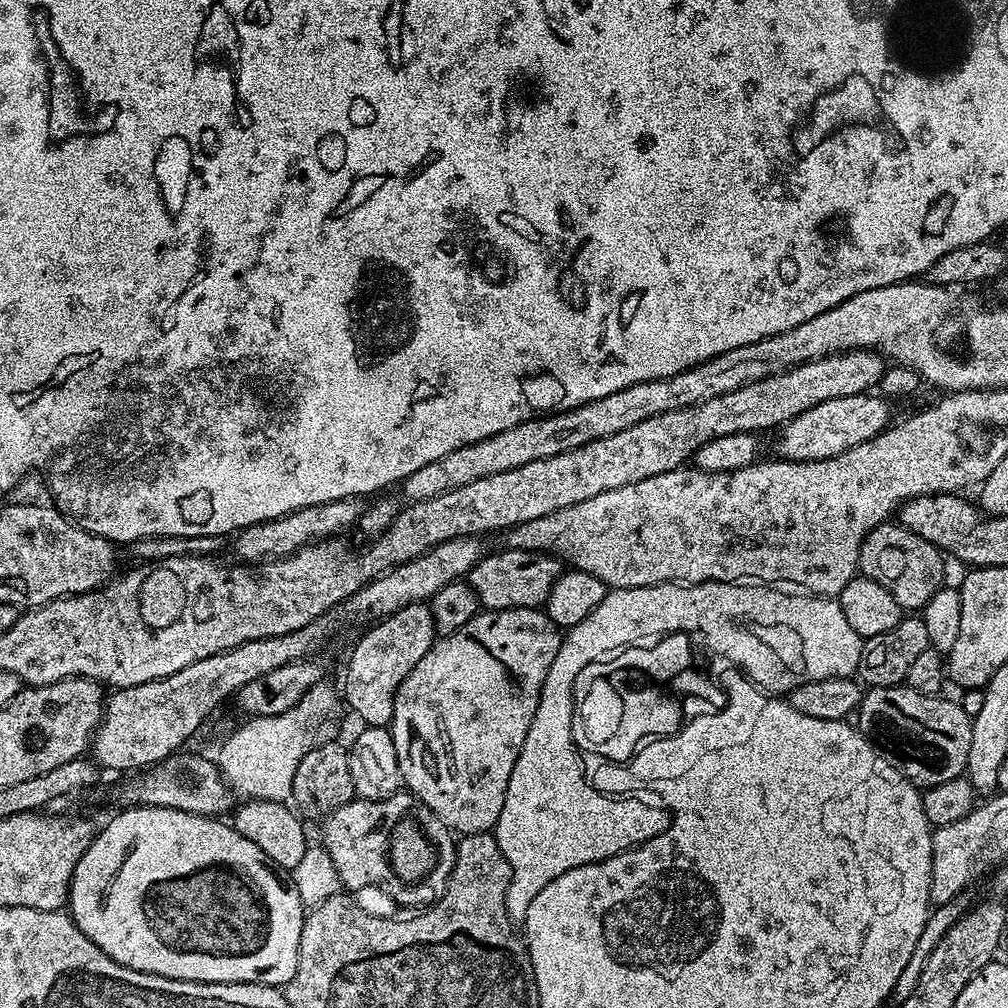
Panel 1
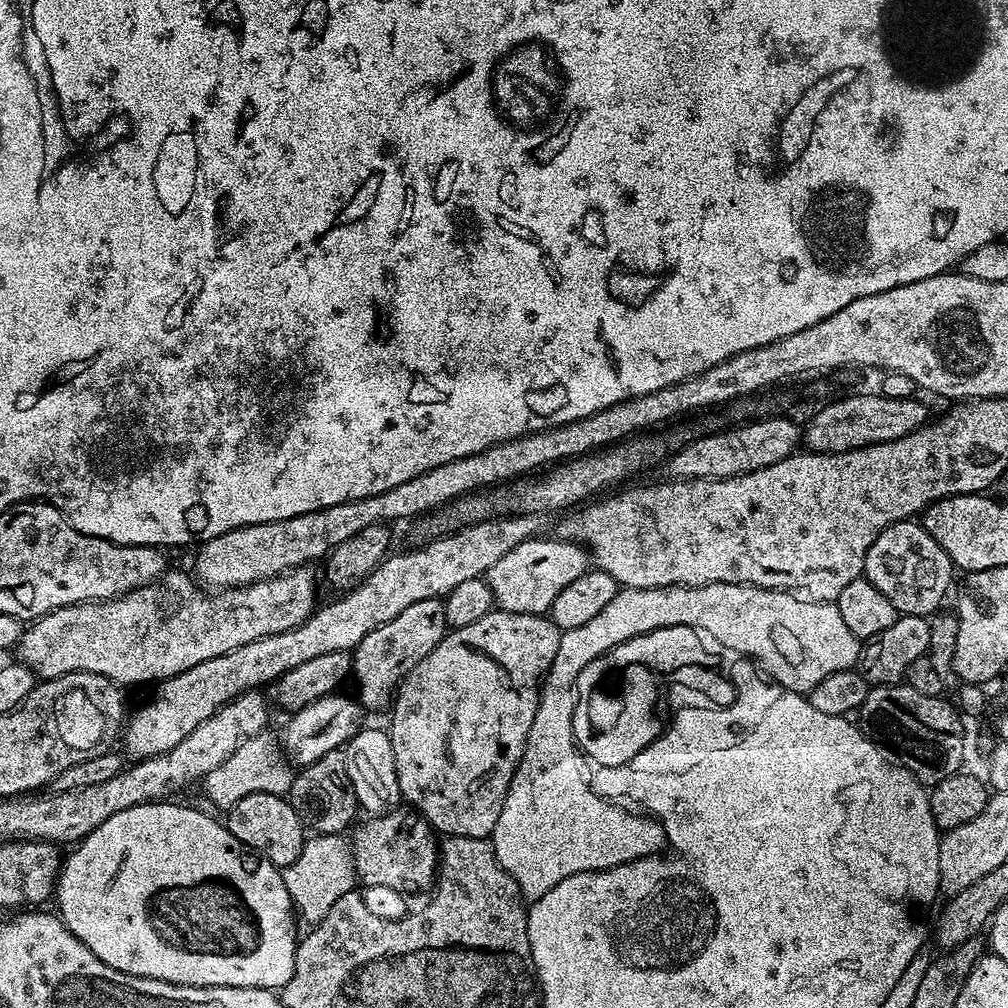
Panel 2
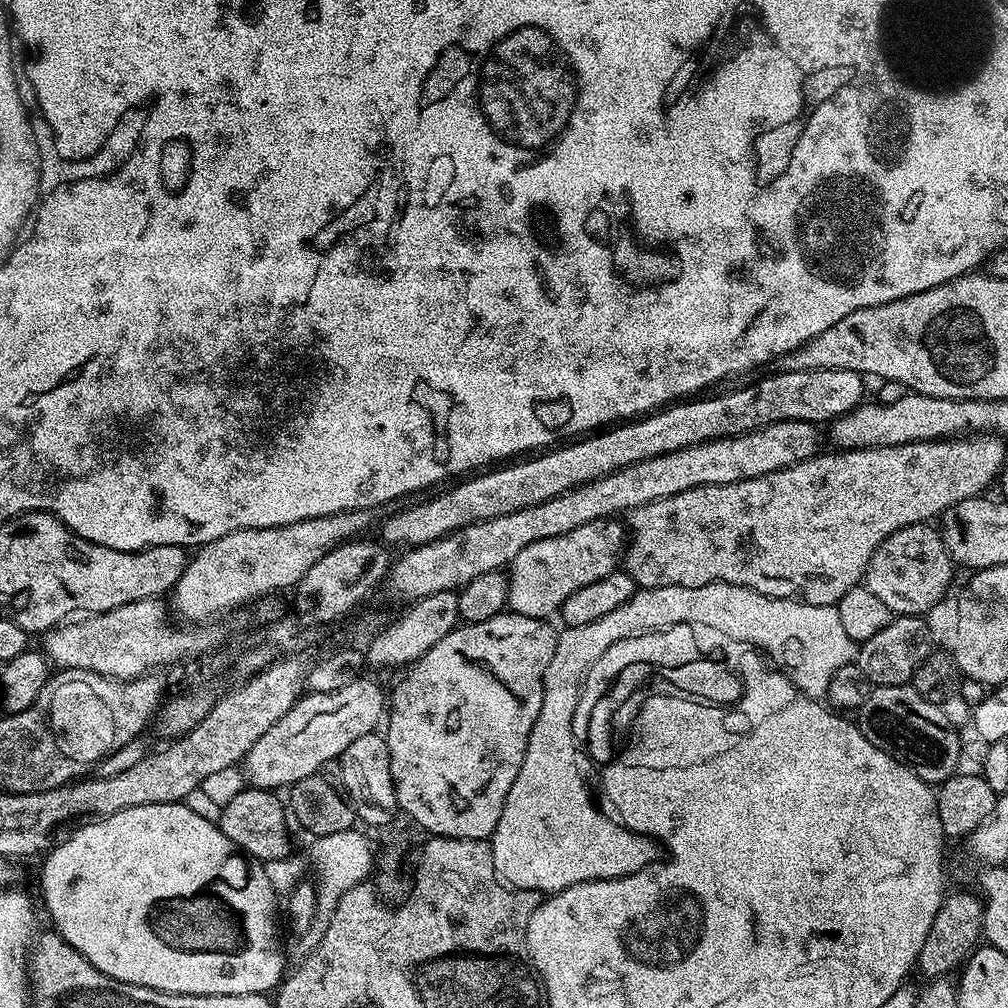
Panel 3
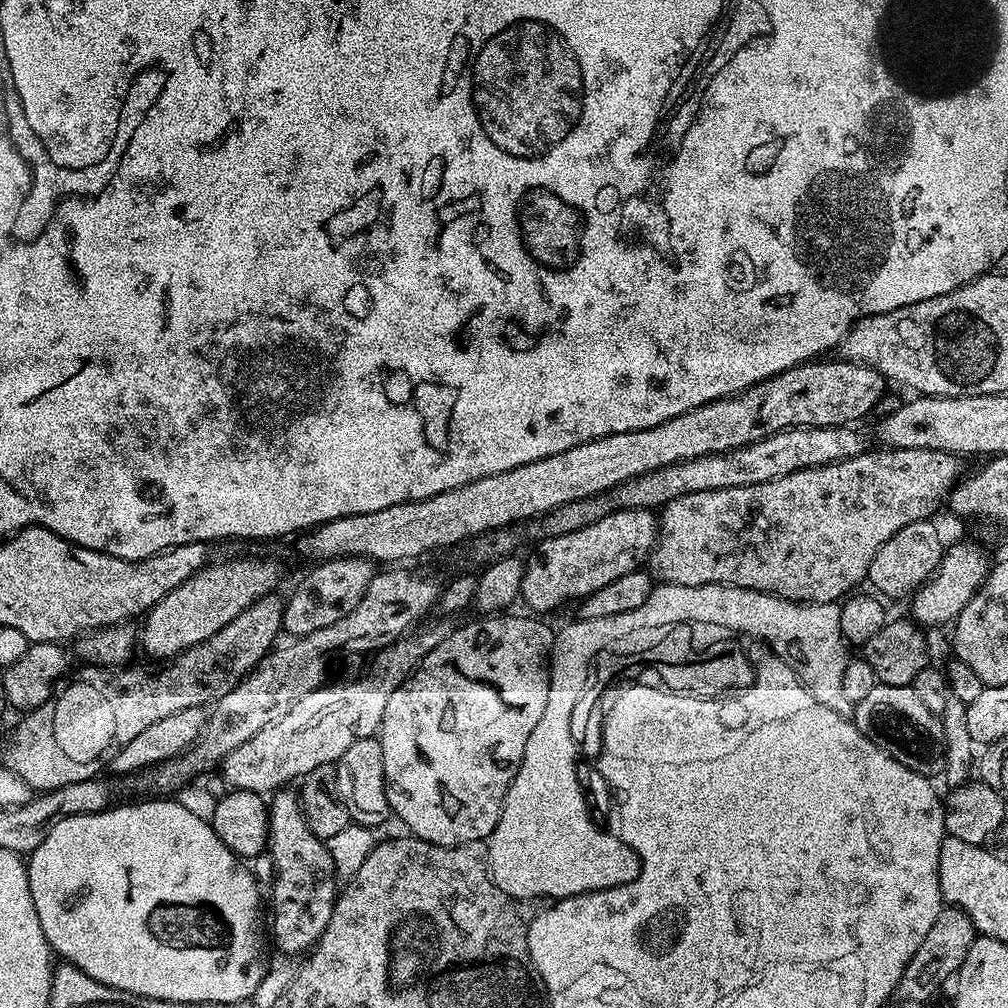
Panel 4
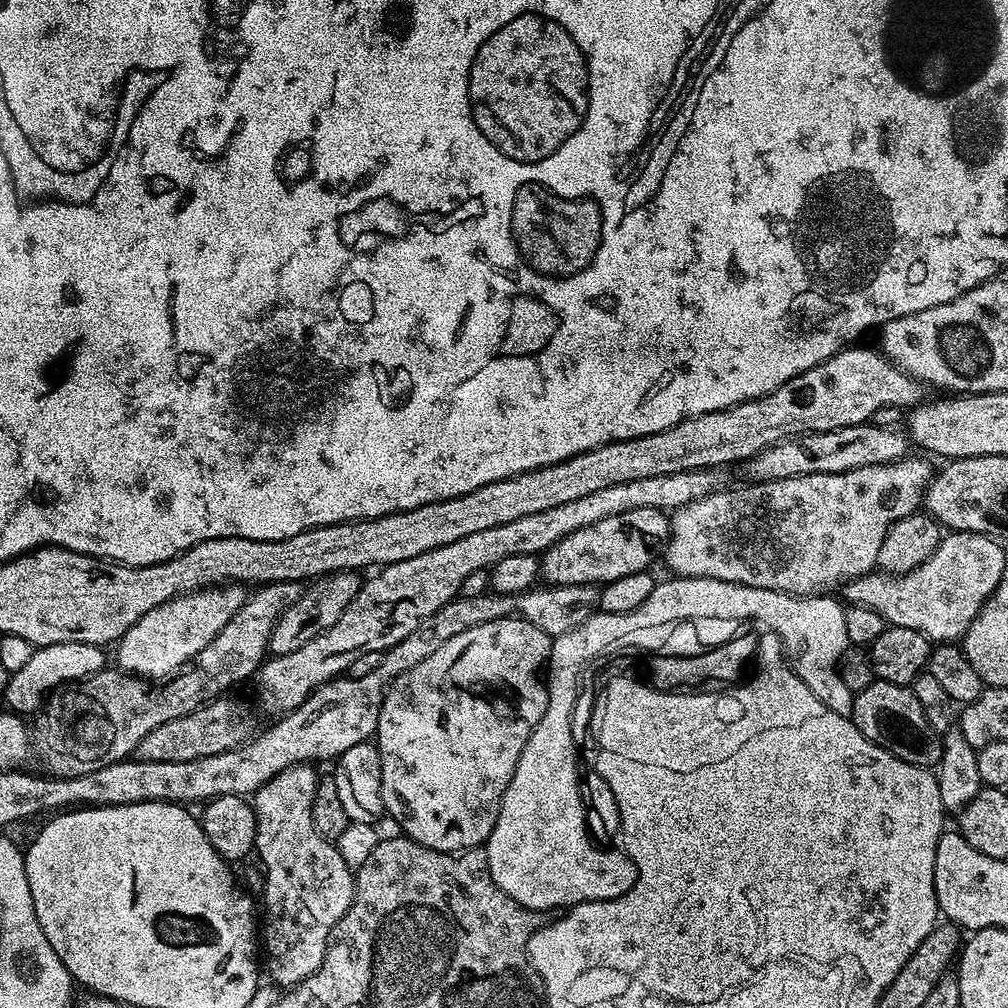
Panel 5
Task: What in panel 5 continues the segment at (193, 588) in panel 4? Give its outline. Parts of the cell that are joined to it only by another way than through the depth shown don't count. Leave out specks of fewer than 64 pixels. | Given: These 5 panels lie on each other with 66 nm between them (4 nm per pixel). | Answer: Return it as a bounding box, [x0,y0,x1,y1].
[115,582,245,682]

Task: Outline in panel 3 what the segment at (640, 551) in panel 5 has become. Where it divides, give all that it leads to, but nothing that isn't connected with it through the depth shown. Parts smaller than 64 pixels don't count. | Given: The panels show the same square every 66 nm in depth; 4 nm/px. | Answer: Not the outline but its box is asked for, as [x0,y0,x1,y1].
[506,519,626,620]

